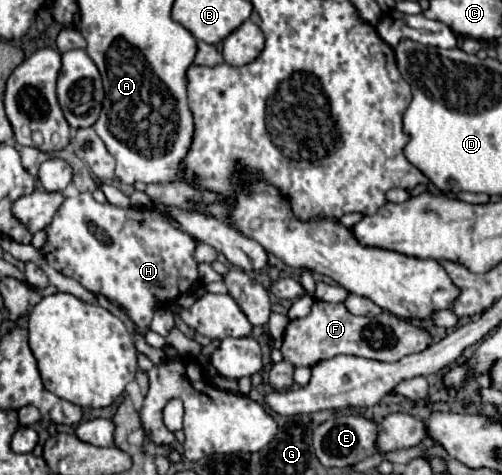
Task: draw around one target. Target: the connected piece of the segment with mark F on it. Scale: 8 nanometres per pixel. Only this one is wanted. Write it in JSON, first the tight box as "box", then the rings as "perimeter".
{"box":[268,302,430,390],"perimeter":[[[314,302],[312,312],[304,318],[290,320],[284,330],[282,340],[282,360],[276,362],[268,374],[268,382],[274,390],[286,390],[294,386],[294,368],[300,366],[314,366],[322,360],[330,360],[340,354],[352,354],[362,358],[372,358],[380,362],[398,362],[400,358],[422,352],[430,344],[430,334],[408,320],[402,320],[390,312],[366,318],[366,316],[354,316],[346,310],[344,304],[330,304],[330,302]]]}

